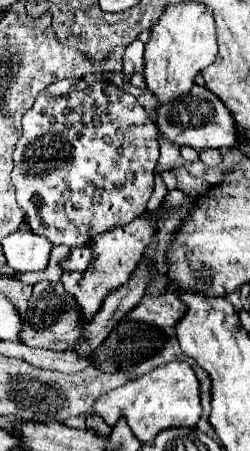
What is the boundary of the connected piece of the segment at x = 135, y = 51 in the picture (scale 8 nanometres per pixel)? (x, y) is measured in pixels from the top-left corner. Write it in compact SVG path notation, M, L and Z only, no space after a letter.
M135 40L127 46L127 52L123 54L123 74L131 76L143 68L143 42Z

